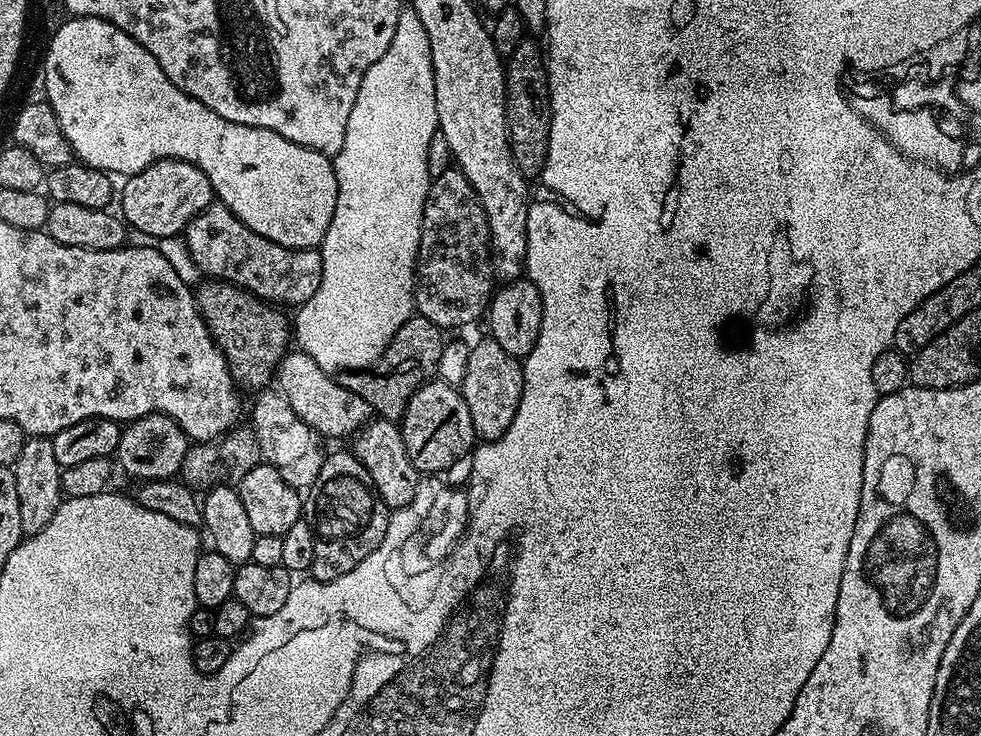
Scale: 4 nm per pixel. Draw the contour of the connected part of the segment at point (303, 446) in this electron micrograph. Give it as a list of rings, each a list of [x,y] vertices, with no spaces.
[[[262,390],[257,393],[252,412],[252,429],[259,442],[261,457],[279,469],[286,482],[297,490],[309,489],[315,482],[326,455],[323,437],[306,425],[283,395],[276,390]]]

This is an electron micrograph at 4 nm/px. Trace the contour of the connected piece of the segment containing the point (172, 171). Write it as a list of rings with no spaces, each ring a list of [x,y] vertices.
[[[159,160],[127,177],[123,184],[124,189],[118,192],[119,215],[129,229],[142,234],[180,236],[188,223],[214,200],[212,183],[206,174],[185,160]]]

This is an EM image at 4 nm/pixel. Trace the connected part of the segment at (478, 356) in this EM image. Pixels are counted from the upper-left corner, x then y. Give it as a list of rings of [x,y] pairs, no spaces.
[[[491,338],[473,343],[469,350],[469,362],[462,385],[464,401],[470,406],[470,418],[481,441],[502,438],[518,414],[518,402],[524,393],[524,366],[517,357],[506,354],[502,346]]]

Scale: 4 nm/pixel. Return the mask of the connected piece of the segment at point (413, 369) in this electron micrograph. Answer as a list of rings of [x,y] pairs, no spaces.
[[[413,314],[398,326],[398,334],[386,346],[386,350],[367,368],[339,373],[342,386],[354,390],[362,402],[370,405],[377,417],[399,421],[404,415],[410,398],[429,380],[437,375],[439,359],[446,343],[445,333],[430,318]]]

